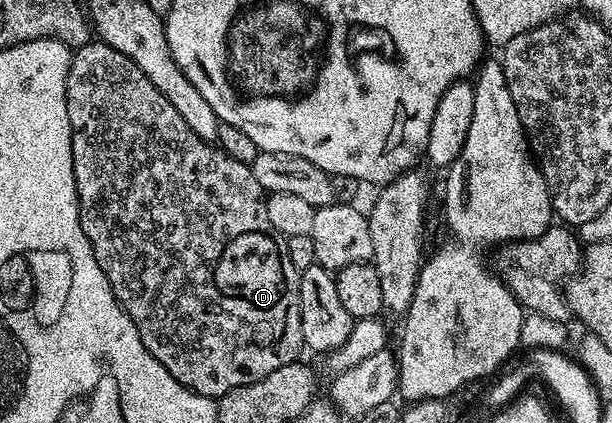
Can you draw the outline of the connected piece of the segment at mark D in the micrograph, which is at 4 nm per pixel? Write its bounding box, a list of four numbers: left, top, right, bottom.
[66,39,304,399]

